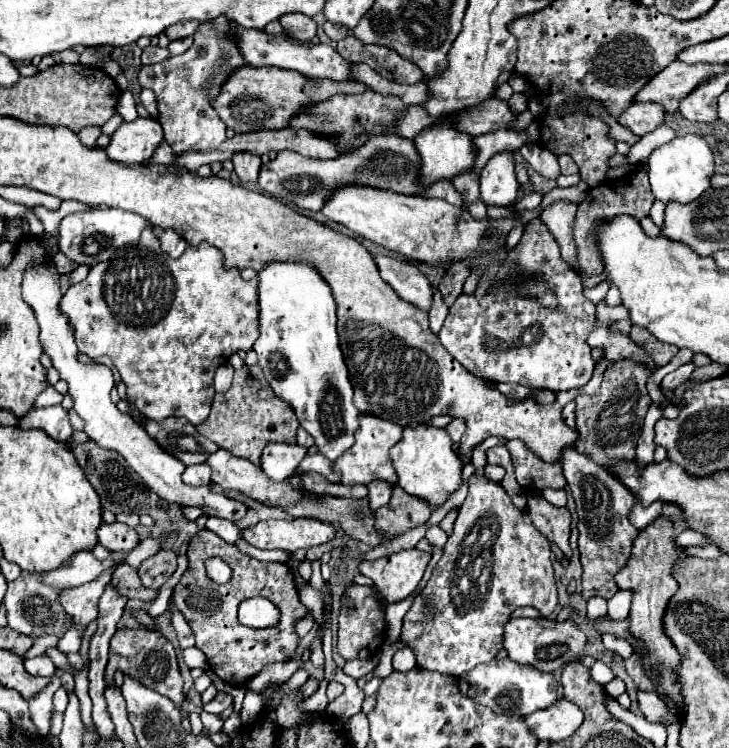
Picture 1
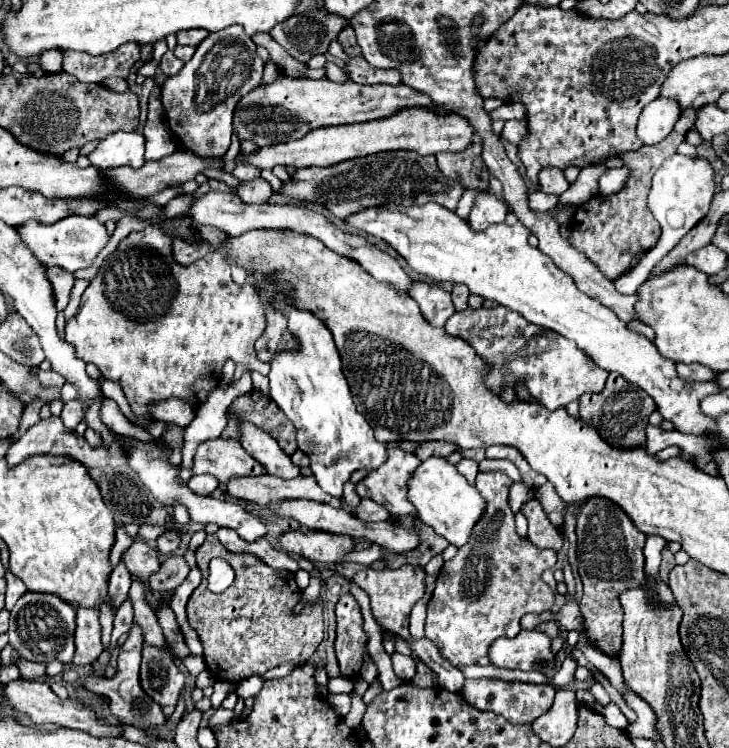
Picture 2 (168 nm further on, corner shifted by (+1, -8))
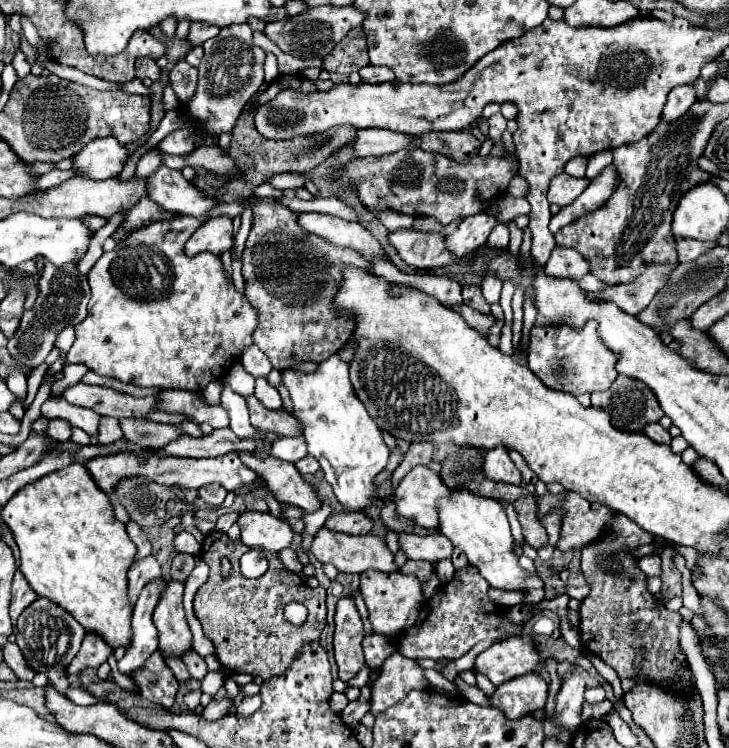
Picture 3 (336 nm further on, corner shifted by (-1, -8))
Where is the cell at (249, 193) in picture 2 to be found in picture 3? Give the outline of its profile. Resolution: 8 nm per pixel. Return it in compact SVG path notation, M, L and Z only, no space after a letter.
M257 199L253 215L253 229L241 259L245 297L259 315L253 343L271 359L273 369L279 371L299 361L325 361L349 343L355 331L355 321L351 317L339 317L333 303L339 281L343 281L343 269L351 265L371 271L371 263L363 261L355 249L335 247L323 241L323 237L305 231L295 221L297 213L279 205L275 199Z

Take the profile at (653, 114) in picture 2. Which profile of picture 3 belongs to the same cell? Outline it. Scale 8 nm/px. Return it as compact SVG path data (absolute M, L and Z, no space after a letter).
M681 85L681 87L671 89L661 119L663 121L677 121L681 115L687 113L687 109L695 103L695 99L697 99L695 89L691 89L691 85Z

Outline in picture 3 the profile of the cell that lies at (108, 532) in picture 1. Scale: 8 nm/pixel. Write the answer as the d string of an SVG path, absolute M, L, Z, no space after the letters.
M171 581L167 583L155 613L153 623L159 629L159 653L167 659L167 653L175 653L175 657L183 657L187 649L193 647L193 637L183 613L183 583Z

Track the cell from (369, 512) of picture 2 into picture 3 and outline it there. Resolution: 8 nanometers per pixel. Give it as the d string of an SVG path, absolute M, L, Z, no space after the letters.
M335 513L325 521L323 527L347 535L367 535L373 527L373 521L365 513Z

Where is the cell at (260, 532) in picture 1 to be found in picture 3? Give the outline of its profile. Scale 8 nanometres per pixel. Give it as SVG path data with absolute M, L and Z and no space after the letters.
M321 529L317 537L313 539L311 553L321 561L321 563L331 563L337 567L339 573L365 573L369 569L383 571L383 573L393 573L399 571L399 567L393 561L393 553L387 549L387 543L379 535L343 535L335 533L329 529Z

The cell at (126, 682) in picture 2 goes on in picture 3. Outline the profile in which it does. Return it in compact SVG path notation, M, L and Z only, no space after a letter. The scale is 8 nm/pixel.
M157 577L151 579L141 589L133 609L133 639L131 645L126 648L123 658L117 662L119 671L127 675L135 686L131 673L139 669L151 657L151 653L157 651L157 627L153 625L151 615L163 593L163 587L165 587L165 579Z

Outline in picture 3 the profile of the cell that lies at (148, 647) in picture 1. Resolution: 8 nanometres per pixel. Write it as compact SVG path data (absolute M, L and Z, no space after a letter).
M155 651L149 657L149 661L133 673L133 679L139 687L141 697L145 697L165 709L169 709L173 705L179 683L175 679L175 675L171 673L171 669L165 665L159 651Z

